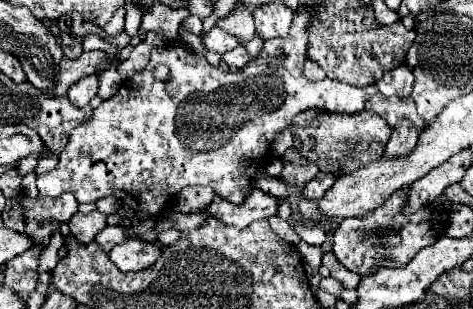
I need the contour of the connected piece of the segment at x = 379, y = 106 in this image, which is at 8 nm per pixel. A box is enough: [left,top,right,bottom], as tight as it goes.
[363,94,427,130]

